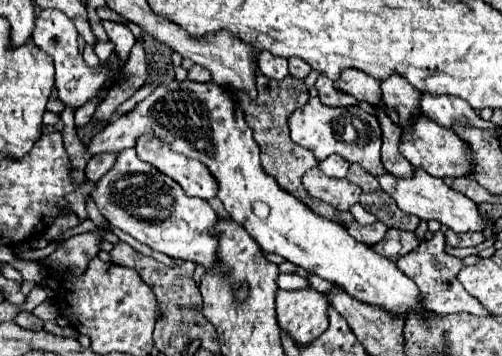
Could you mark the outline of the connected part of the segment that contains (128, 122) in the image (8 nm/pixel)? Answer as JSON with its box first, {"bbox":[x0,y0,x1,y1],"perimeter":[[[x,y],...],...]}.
{"bbox":[88,80,424,310],"perimeter":[[[172,80],[168,84],[158,84],[146,100],[136,104],[132,112],[110,122],[92,138],[88,150],[92,156],[100,152],[122,152],[132,148],[140,136],[152,134],[166,142],[174,152],[196,158],[208,166],[220,184],[218,198],[222,200],[226,212],[232,220],[246,228],[264,252],[280,254],[288,262],[294,262],[324,280],[340,284],[360,302],[384,306],[386,310],[424,310],[416,284],[412,284],[412,280],[408,280],[408,276],[400,272],[392,260],[354,240],[344,226],[308,210],[262,170],[260,148],[252,138],[244,112],[238,112],[236,108],[238,104],[232,94],[214,82]]]}

